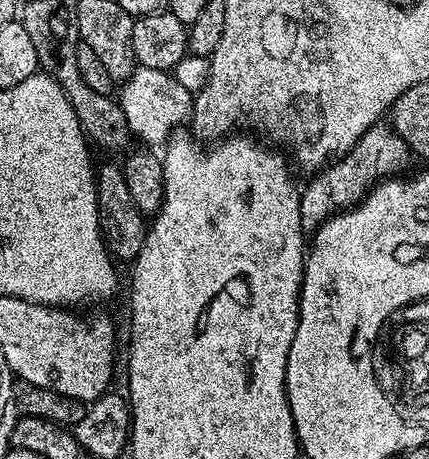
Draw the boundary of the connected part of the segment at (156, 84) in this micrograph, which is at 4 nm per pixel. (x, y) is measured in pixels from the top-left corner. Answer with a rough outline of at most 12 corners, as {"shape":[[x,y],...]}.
{"shape":[[135,66],[121,84],[131,134],[165,144],[194,95],[170,71]]}

